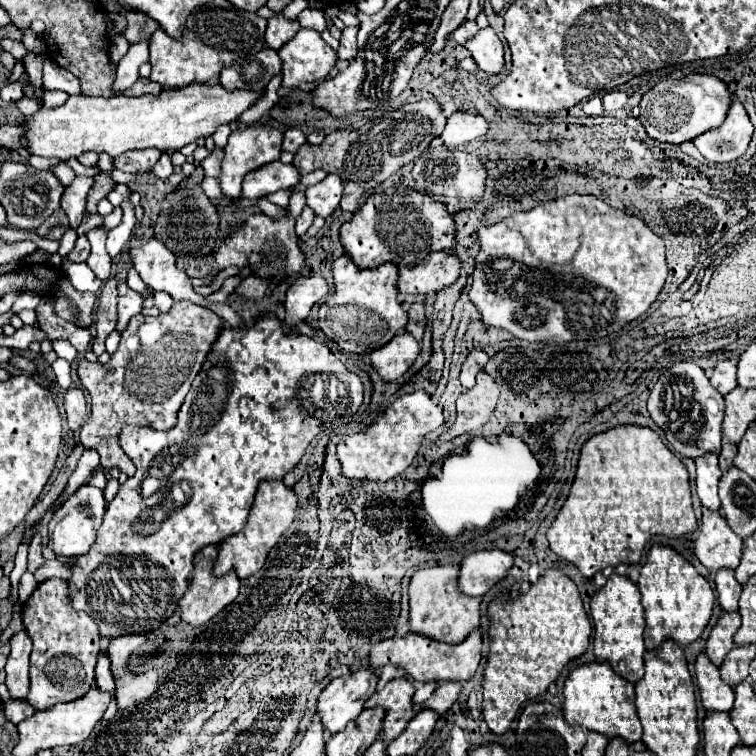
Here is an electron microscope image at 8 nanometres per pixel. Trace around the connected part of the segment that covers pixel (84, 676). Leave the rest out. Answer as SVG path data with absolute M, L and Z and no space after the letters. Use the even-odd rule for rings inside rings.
M49 578L41 582L35 592L29 596L29 600L23 606L23 624L25 630L33 642L33 652L31 652L31 690L27 694L27 702L35 710L47 710L59 702L71 702L87 694L87 690L95 682L95 664L97 664L97 654L99 654L99 628L93 618L85 612L77 612L69 604L67 596L67 582L61 578Z

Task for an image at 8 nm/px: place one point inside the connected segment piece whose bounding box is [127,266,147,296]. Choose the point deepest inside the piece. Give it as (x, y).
(134, 280)

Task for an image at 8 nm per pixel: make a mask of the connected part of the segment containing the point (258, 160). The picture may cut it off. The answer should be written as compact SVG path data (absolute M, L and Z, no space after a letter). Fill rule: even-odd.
M249 126L249 128L233 130L231 136L229 136L229 142L225 146L225 158L223 158L221 176L219 176L223 194L229 196L229 198L239 198L241 182L243 182L243 178L249 170L255 170L263 164L279 160L281 140L283 140L283 134L277 128L271 128L271 126Z

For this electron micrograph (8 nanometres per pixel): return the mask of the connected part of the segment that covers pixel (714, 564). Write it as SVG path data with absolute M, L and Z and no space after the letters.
M703 508L701 532L695 540L695 556L711 572L719 568L737 568L741 560L741 538L731 530L721 512Z

